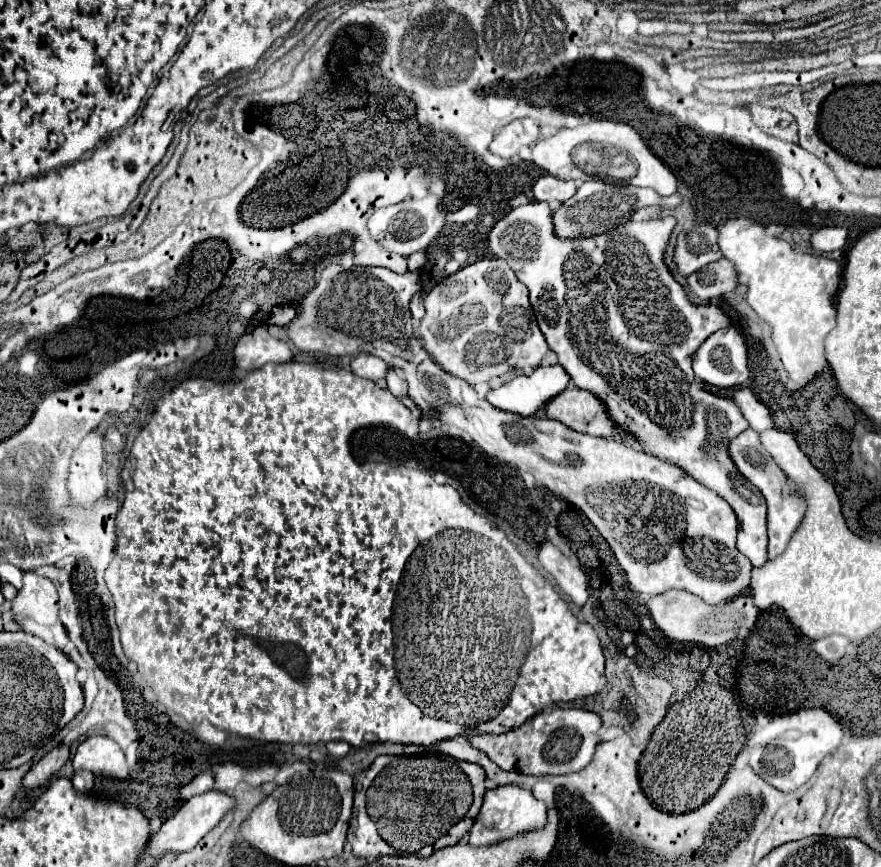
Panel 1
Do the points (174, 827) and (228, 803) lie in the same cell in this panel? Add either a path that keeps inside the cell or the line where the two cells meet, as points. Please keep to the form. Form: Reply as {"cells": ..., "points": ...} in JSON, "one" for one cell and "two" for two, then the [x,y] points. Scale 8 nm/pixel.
{"cells":"one","points":[[216,811]]}

